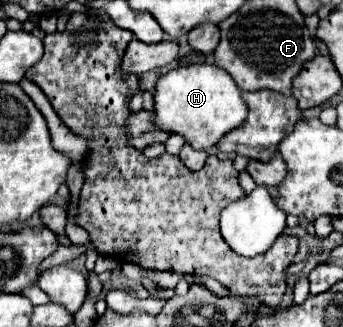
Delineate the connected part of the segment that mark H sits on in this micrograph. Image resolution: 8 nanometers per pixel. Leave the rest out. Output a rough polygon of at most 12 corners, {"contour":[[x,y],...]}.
{"contour":[[215,64],[179,66],[155,88],[157,126],[213,148],[249,114]]}

